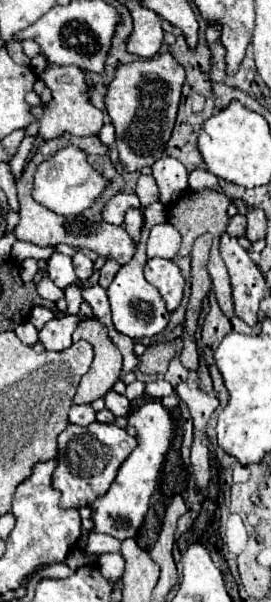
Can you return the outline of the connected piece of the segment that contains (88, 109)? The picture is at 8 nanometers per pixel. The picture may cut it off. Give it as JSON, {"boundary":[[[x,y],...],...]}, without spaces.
{"boundary":[[[48,65],[46,71],[42,73],[42,81],[44,85],[52,91],[52,101],[44,107],[44,113],[40,117],[40,131],[38,137],[48,141],[48,139],[56,139],[62,133],[72,133],[72,135],[96,135],[102,127],[102,111],[96,109],[90,101],[88,101],[88,93],[86,93],[86,79],[82,69],[76,69],[76,65],[68,65],[68,67],[58,67],[58,65]]]}

